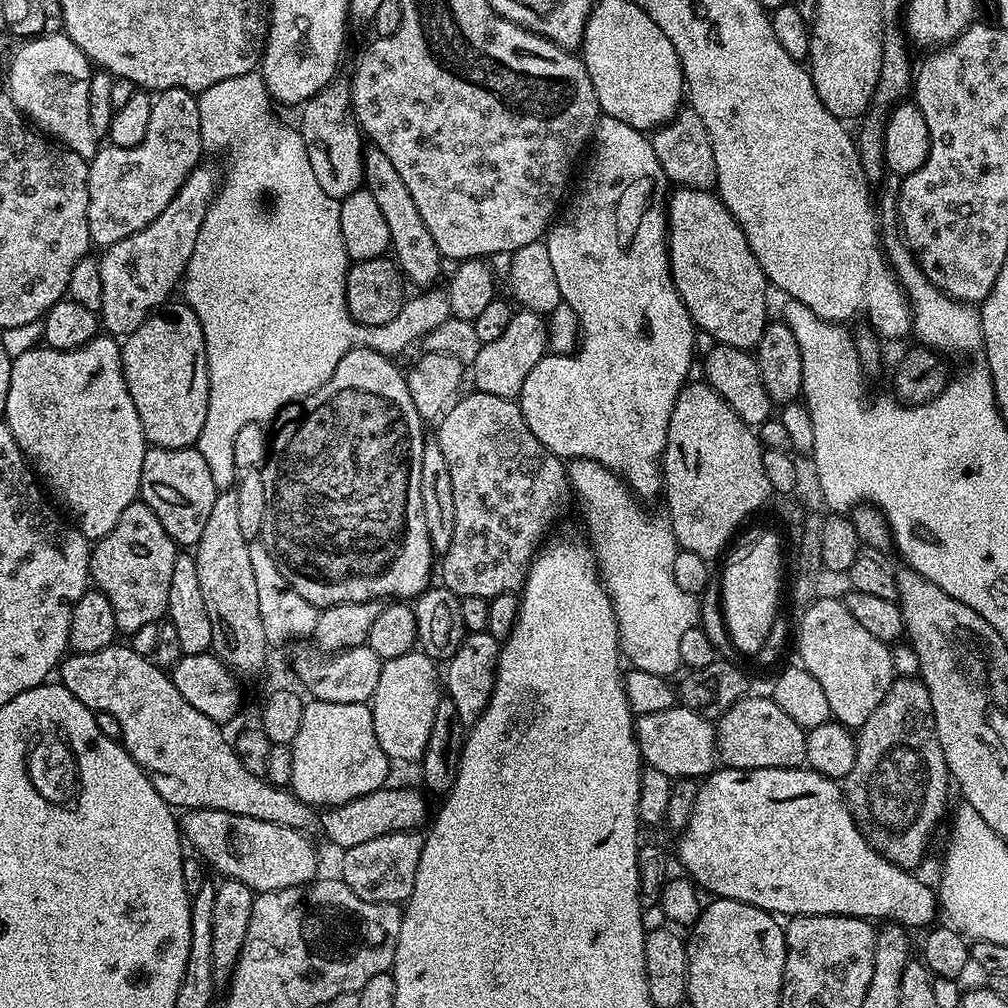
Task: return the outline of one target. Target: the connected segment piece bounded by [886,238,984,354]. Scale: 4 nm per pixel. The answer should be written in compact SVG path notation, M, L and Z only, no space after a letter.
M903 239L887 241L886 255L895 271L900 287L908 295L912 306L911 335L917 336L923 347L931 348L941 354L948 352L972 352L981 347L984 342L984 331L980 325L980 313L973 305L964 304L952 296L946 295L935 288L926 278L926 274L916 263L915 256L908 251L908 245Z

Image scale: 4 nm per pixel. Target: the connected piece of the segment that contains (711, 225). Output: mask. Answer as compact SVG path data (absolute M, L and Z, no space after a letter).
M677 187L667 197L666 217L672 284L683 298L693 325L714 336L717 343L755 349L768 323L770 285L734 214L726 210L715 191Z

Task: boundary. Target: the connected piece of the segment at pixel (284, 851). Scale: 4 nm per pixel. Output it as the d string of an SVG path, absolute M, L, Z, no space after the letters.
M194 808L185 811L178 820L185 841L192 843L191 850L209 869L213 868L224 878L241 880L256 894L262 892L277 892L287 888L308 886L317 879L316 848L307 840L305 833L299 828L278 826L274 822L262 822L258 818L246 818L238 814L230 814L222 810L209 808Z

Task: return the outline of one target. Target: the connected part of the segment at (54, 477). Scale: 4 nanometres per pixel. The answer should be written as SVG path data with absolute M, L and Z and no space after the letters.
M98 334L90 342L86 342L84 348L75 348L63 352L57 348L37 346L26 350L26 354L13 359L12 369L10 370L10 390L6 394L6 410L2 413L3 423L8 425L10 434L14 434L14 442L18 442L18 446L24 451L25 460L34 469L35 475L42 481L43 487L49 493L52 491L64 503L65 509L63 508L63 511L67 513L71 523L89 542L98 541L106 534L110 534L110 530L114 530L114 526L118 526L118 518L122 518L122 510L126 510L126 506L134 503L140 495L142 462L146 451L146 441L142 430L142 422L138 418L138 410L134 410L134 398L130 398L130 390L124 381L122 358L120 357L121 347L122 344L119 339L107 334Z

